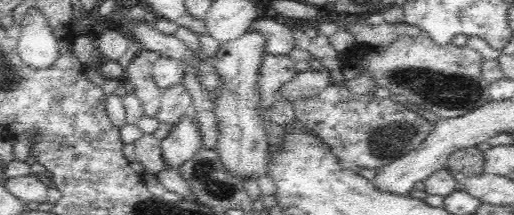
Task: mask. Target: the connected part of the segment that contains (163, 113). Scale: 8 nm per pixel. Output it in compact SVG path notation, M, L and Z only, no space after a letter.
M182 82L162 91L161 103L156 118L158 123L177 125L181 117L191 112L192 97Z

